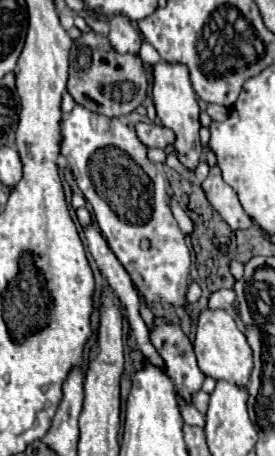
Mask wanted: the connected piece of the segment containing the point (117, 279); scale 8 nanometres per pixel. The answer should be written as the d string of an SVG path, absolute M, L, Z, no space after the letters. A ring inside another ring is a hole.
M88 226L88 228L84 228L84 234L86 234L86 240L88 240L88 248L90 248L90 252L92 252L92 256L94 256L96 264L98 264L98 268L100 268L106 284L114 290L114 294L118 296L118 300L126 308L128 322L130 322L132 332L136 336L138 348L142 350L142 354L148 358L150 364L154 364L156 368L164 370L164 360L158 356L156 348L152 346L150 332L148 332L144 320L140 316L140 296L134 290L134 284L132 284L128 272L118 262L116 254L110 250L108 242L104 240L104 236L100 234L98 228Z

